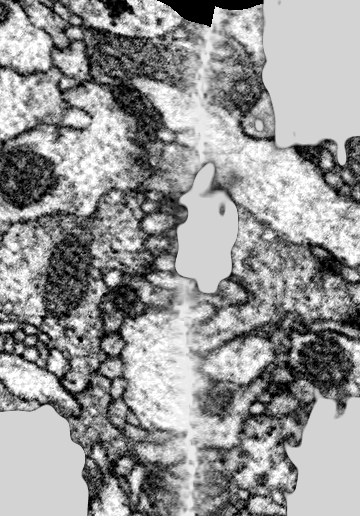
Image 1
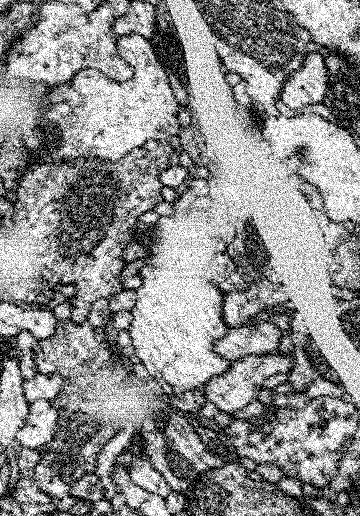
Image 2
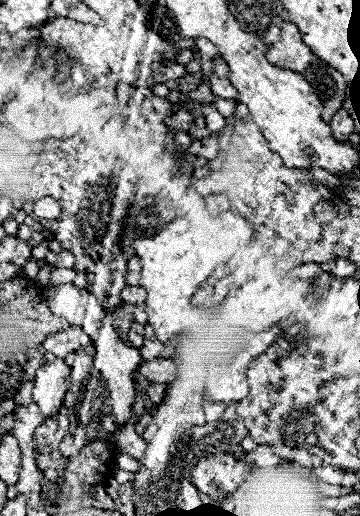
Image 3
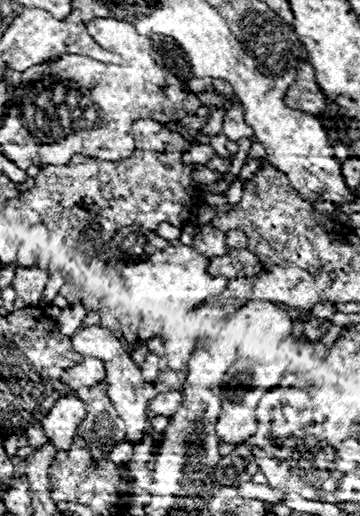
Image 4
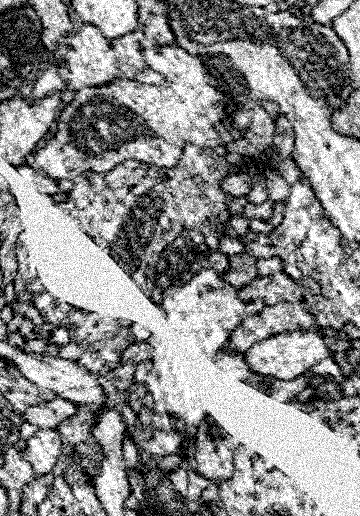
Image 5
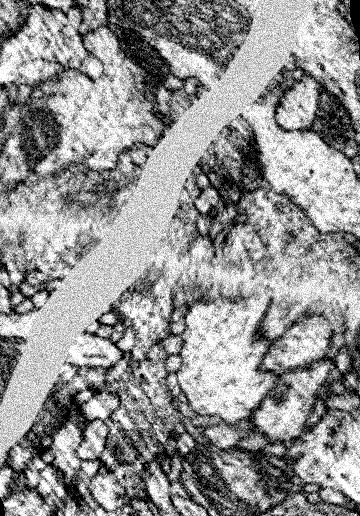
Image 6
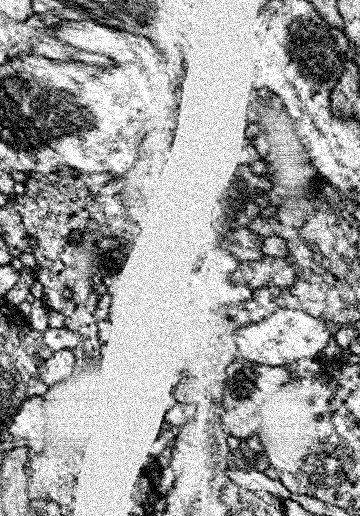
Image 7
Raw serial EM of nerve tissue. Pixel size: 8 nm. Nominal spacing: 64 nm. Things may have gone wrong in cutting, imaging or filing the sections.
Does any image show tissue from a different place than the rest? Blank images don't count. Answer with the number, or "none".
none

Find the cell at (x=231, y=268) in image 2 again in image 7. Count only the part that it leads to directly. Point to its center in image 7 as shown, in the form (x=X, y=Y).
(x=271, y=271)

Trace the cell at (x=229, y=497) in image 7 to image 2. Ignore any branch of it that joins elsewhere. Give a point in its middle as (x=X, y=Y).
(x=175, y=502)

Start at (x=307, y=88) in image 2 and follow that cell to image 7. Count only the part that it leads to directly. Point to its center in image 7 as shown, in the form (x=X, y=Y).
(x=346, y=100)

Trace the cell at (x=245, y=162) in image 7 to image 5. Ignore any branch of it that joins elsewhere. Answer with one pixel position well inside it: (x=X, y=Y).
(x=234, y=186)

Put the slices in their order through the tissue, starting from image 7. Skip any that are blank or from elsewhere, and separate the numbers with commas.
7, 4, 3, 5, 1, 6, 2

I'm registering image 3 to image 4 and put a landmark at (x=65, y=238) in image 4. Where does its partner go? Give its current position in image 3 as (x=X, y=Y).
(x=74, y=212)

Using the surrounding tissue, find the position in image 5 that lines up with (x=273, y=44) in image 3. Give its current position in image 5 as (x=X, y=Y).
(x=342, y=113)

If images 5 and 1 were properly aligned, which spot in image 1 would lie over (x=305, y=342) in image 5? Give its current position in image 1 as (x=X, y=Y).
(x=256, y=347)

